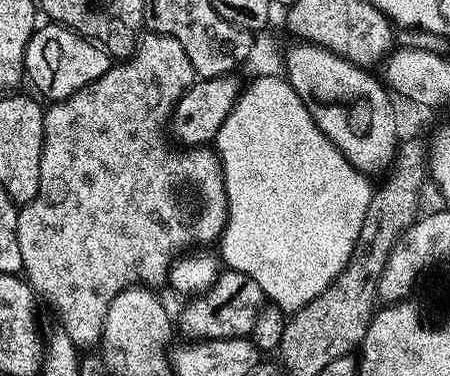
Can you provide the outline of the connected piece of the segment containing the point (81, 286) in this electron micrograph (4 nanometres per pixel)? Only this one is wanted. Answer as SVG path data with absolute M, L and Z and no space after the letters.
M148 32L143 35L132 57L117 61L105 74L98 76L98 80L74 92L74 96L51 103L45 109L40 191L38 196L34 196L34 200L19 207L18 248L22 248L23 277L41 299L46 298L56 308L61 320L59 323L78 348L95 347L99 343L104 331L106 312L110 308L110 300L114 300L118 292L136 283L145 284L150 288L160 288L162 284L164 286L169 281L173 263L185 251L195 247L197 245L195 242L215 243L224 232L224 225L228 219L228 197L224 187L224 173L220 167L220 155L208 146L177 148L166 133L170 126L172 107L189 90L193 81L194 71L190 64L190 56L186 56L182 44L178 44L178 40L165 34Z

